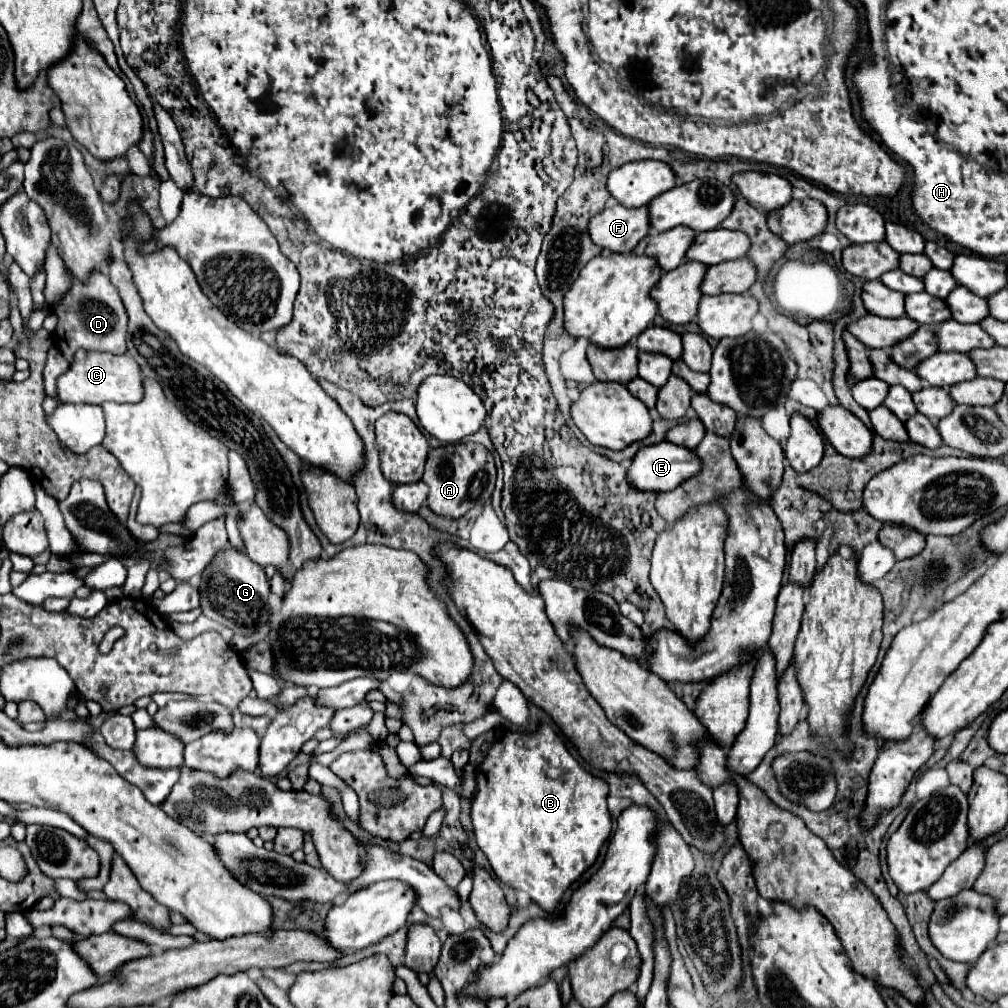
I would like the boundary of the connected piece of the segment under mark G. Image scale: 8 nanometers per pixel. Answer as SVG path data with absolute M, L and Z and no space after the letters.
M233 548L219 552L217 558L205 568L199 592L201 592L203 614L231 628L239 636L255 634L271 618L269 580L263 568L255 564L245 552L237 552Z

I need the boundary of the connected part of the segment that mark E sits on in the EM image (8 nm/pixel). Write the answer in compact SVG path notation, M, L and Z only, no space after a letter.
M661 442L653 446L645 446L637 452L629 466L629 482L637 490L651 490L651 492L667 492L677 488L681 482L697 476L703 470L701 460L697 458L695 450L685 450L683 446L673 446L673 442Z

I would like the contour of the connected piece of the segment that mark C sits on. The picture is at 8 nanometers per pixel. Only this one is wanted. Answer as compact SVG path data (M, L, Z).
M79 350L75 354L75 364L57 380L57 394L61 402L71 404L103 404L107 400L111 402L141 402L145 396L145 390L141 390L141 368L133 358L113 356L107 352L87 352Z

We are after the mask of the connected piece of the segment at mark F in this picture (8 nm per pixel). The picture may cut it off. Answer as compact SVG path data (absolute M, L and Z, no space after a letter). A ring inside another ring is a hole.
M613 206L599 212L591 224L589 234L593 242L611 252L631 252L637 242L649 232L649 208Z

